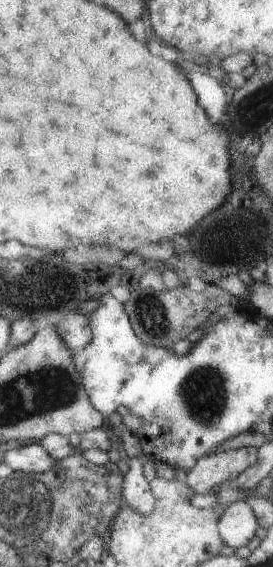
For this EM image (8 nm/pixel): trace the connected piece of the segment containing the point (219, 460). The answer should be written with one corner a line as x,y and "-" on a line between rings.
241,446
231,450
219,450
202,456
179,477
187,486
189,496
207,494
213,486
233,480
257,460
257,447

